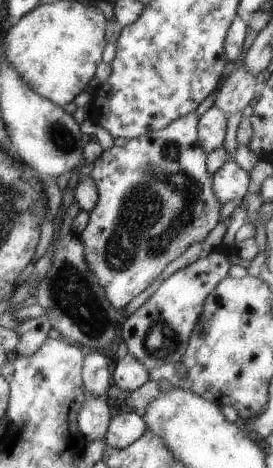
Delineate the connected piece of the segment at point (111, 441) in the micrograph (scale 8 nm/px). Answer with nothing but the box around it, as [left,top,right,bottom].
[105,411,147,450]

